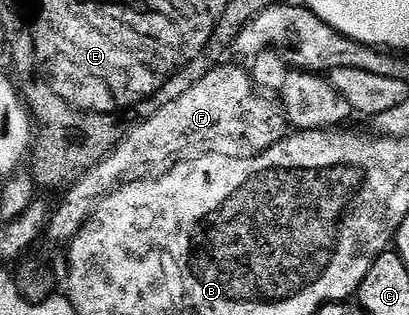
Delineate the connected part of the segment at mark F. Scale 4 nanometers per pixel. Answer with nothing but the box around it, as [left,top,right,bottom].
[46,66,290,245]

